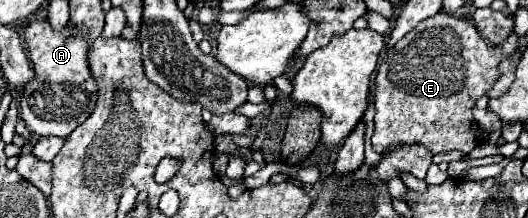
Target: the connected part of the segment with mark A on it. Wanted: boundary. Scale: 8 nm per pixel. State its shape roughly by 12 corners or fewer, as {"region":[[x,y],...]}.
{"region":[[32,20],[20,118],[66,138],[94,112],[90,38]]}

